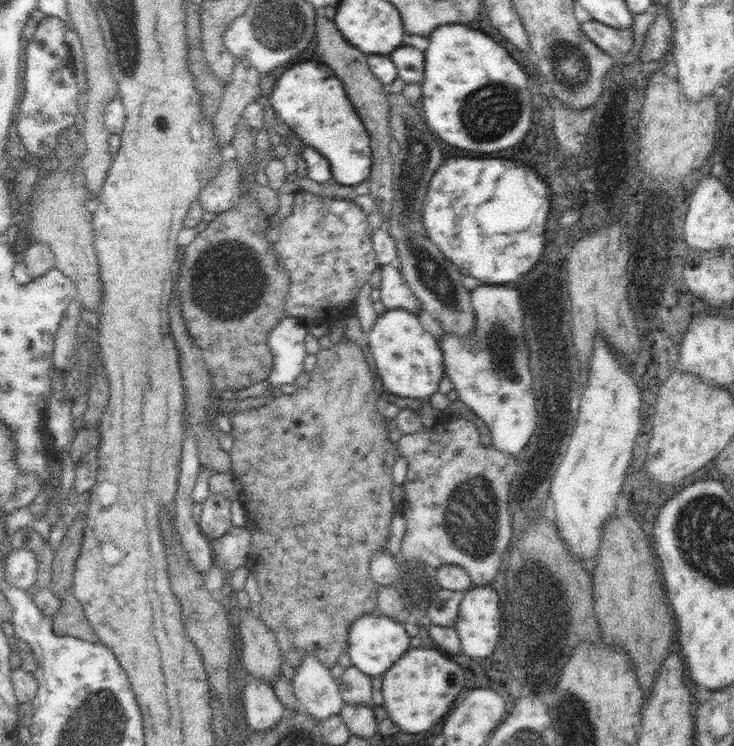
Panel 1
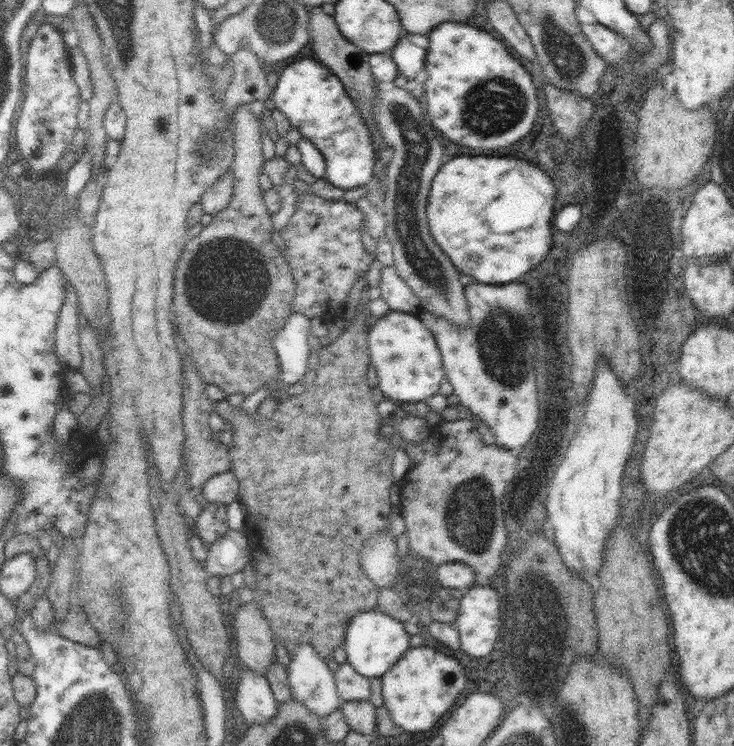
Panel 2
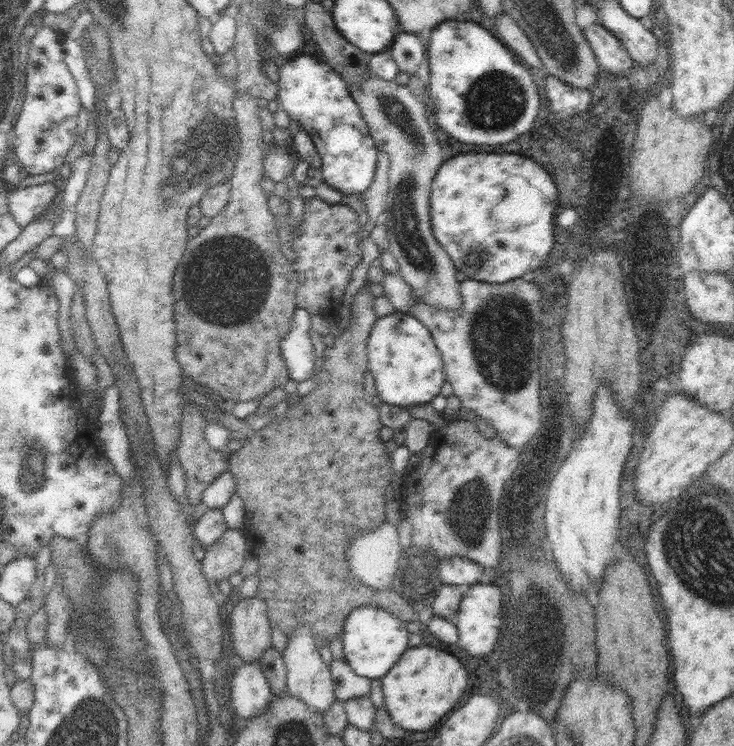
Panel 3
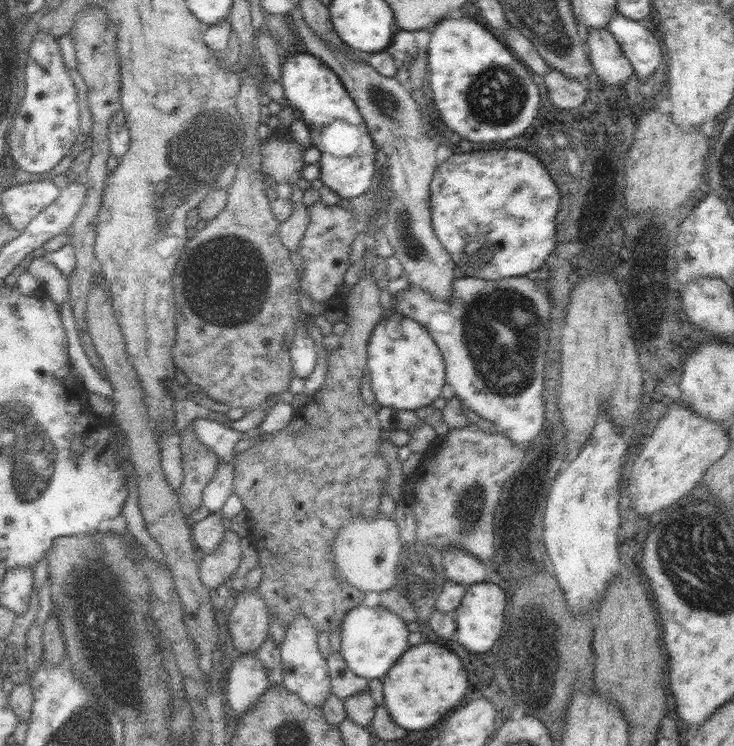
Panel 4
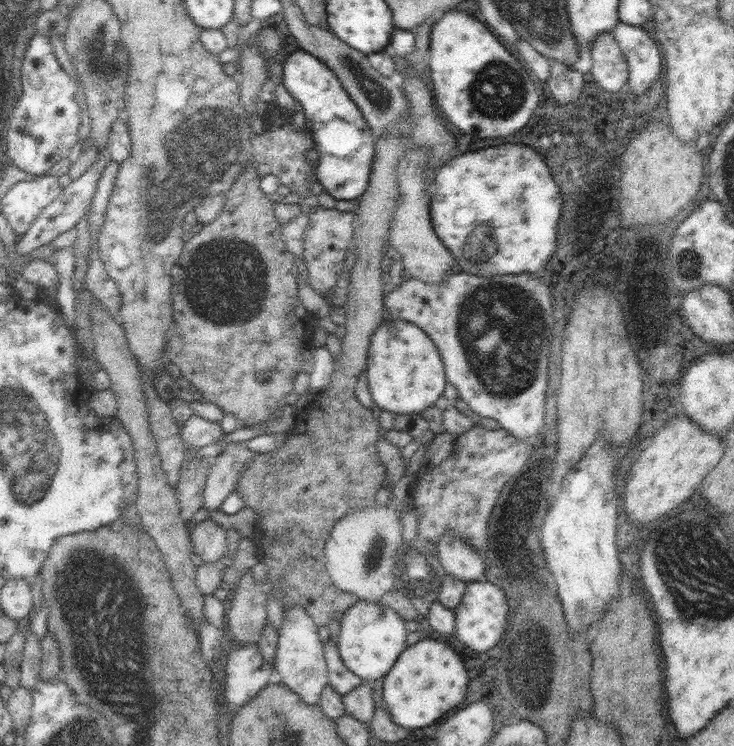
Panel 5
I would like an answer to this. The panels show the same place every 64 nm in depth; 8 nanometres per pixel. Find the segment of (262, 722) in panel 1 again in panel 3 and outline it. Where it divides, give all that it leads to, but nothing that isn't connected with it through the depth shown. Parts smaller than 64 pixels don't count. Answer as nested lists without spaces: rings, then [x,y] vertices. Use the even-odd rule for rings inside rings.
[[[244,662],[240,668],[236,669],[231,682],[231,704],[235,713],[250,720],[260,714],[264,714],[270,706],[272,691],[261,664],[258,662]]]

